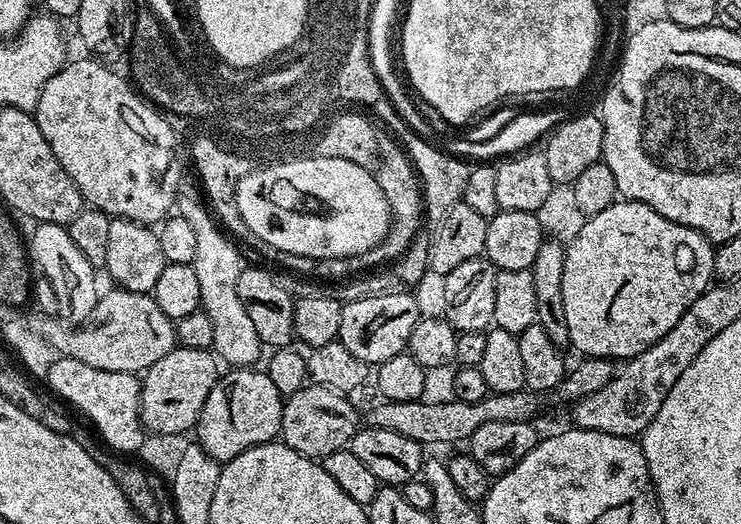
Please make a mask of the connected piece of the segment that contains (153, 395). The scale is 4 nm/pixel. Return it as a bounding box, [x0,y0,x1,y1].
[140,346,217,435]

